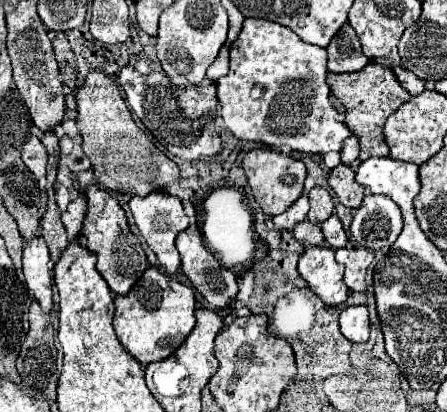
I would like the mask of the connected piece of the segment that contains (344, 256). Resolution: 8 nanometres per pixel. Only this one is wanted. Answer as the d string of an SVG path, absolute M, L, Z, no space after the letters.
M338 248L336 262L344 264L344 282L354 292L366 290L366 270L374 260L374 252L368 248Z

